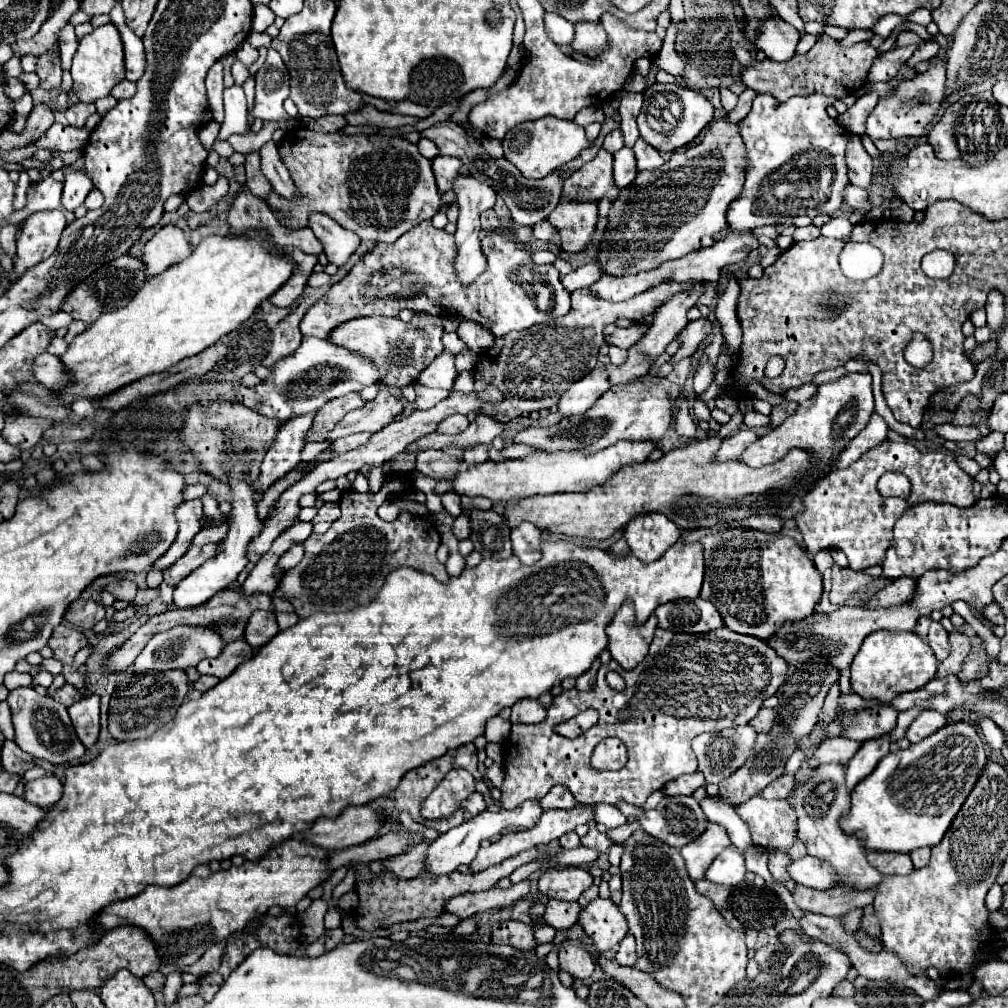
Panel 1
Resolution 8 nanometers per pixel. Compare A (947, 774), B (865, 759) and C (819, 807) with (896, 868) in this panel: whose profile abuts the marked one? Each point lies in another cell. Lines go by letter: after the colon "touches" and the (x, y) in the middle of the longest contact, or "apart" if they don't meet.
A: touches (888, 851)
B: apart
C: touches (871, 864)

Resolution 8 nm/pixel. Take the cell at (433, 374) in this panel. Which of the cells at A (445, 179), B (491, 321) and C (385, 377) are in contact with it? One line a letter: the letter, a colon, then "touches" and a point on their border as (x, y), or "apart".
A: apart
B: apart
C: touches (427, 366)

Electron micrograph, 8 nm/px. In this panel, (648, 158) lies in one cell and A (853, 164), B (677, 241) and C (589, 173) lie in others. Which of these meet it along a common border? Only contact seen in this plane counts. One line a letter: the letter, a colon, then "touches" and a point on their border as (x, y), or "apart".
A: apart
B: touches (652, 168)
C: apart

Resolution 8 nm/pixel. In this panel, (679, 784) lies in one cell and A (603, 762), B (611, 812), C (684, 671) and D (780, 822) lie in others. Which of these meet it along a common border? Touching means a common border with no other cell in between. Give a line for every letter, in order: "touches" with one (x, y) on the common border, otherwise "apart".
A: apart
B: apart
C: touches (677, 777)
D: apart

